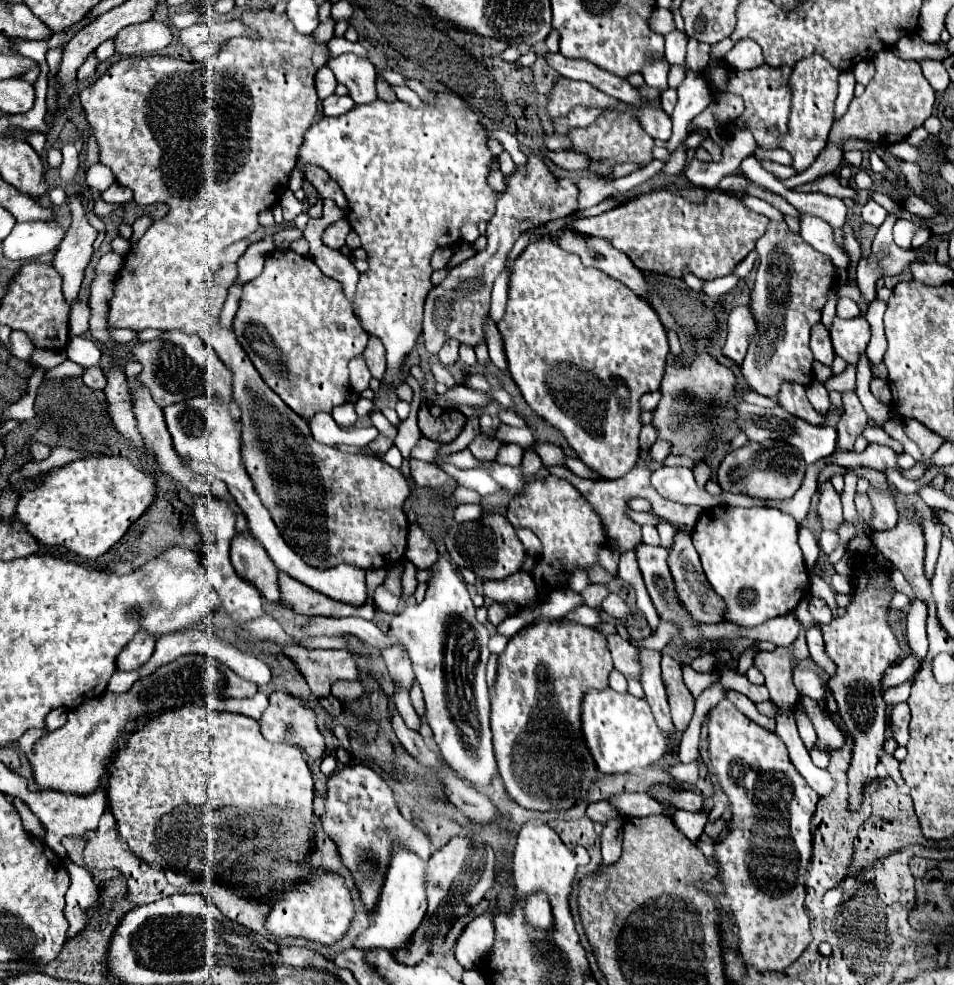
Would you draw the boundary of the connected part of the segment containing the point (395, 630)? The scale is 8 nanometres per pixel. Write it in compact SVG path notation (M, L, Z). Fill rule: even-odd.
M440 557L438 563L432 567L432 579L428 583L428 591L422 603L414 605L412 609L402 609L392 617L390 631L380 633L380 629L366 619L360 617L346 617L346 619L334 619L334 617L310 617L304 625L306 635L354 635L362 641L366 641L372 647L386 649L392 645L402 645L406 653L410 655L416 681L424 693L424 703L426 703L426 723L430 725L434 733L434 741L440 749L442 759L462 775L472 785L492 785L492 781L498 775L496 769L496 759L492 751L492 733L490 733L490 701L488 701L488 685L486 685L486 661L490 657L488 653L488 631L482 623L476 621L474 617L474 605L468 595L466 583L456 577L452 565Z

